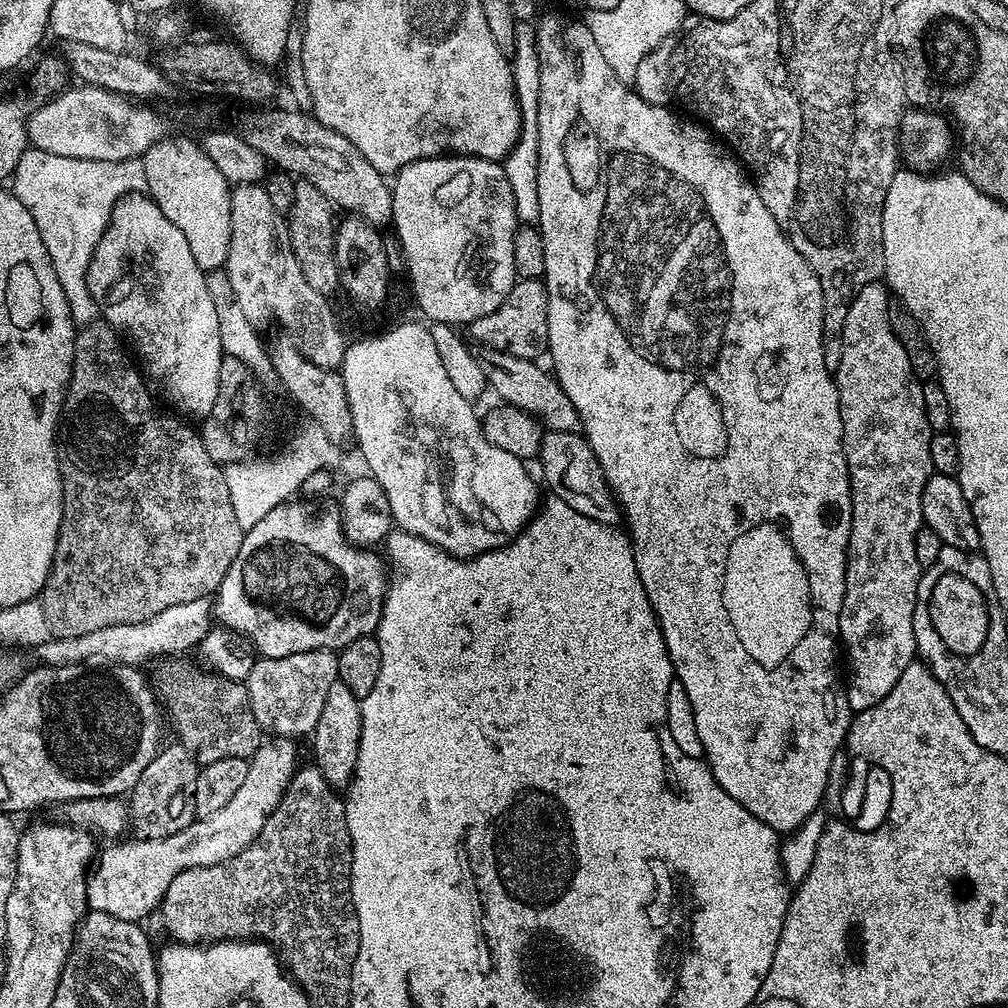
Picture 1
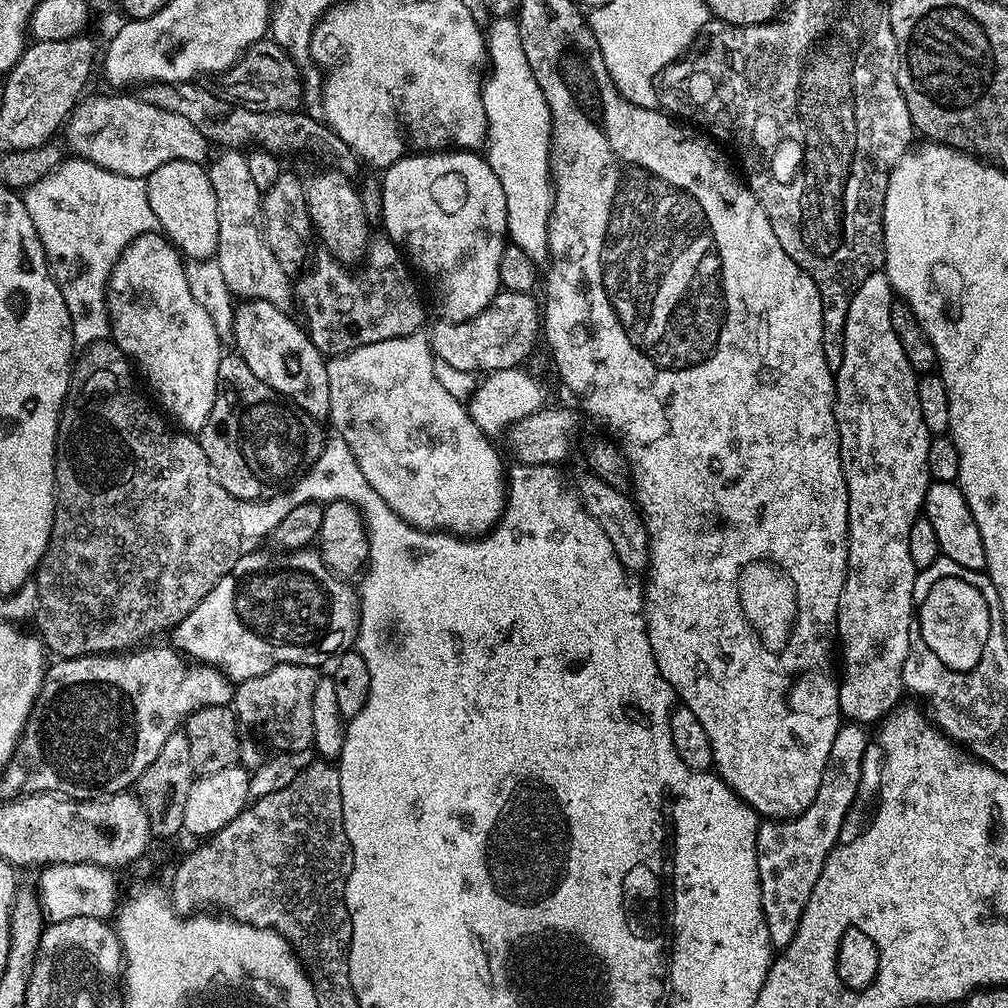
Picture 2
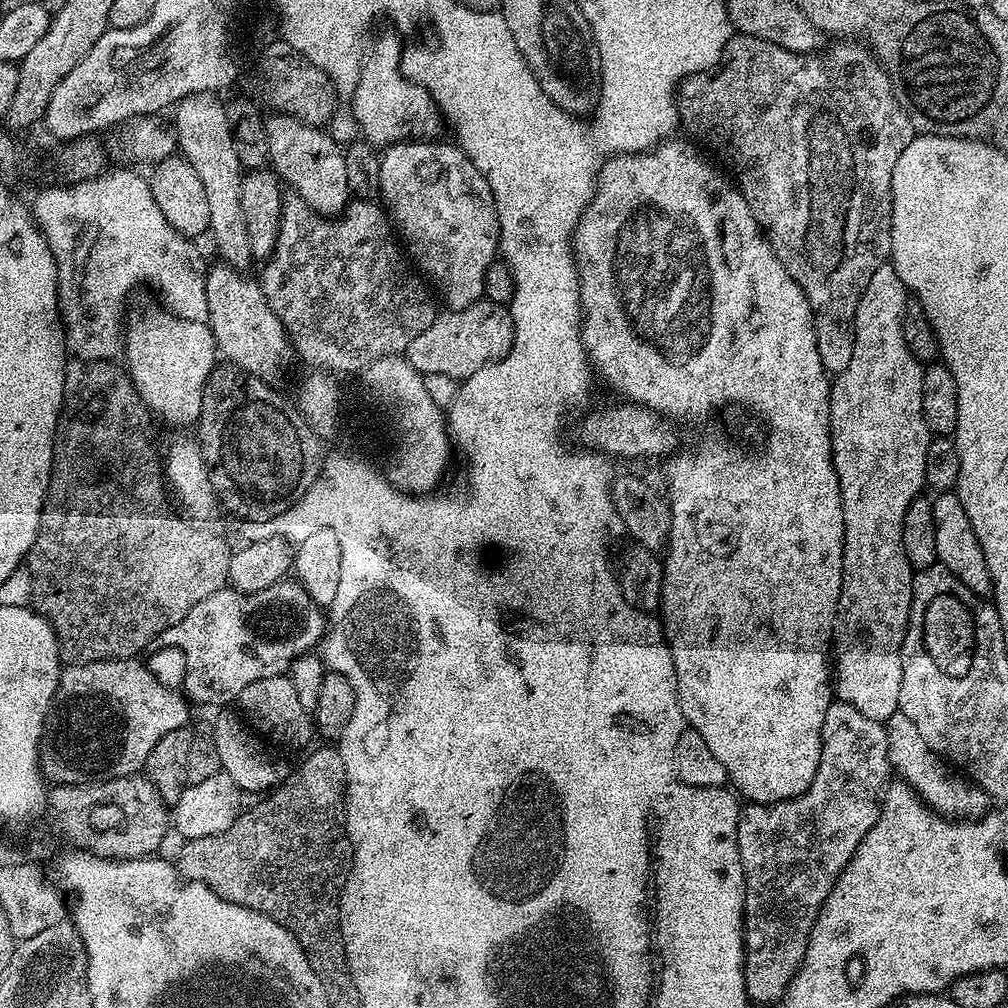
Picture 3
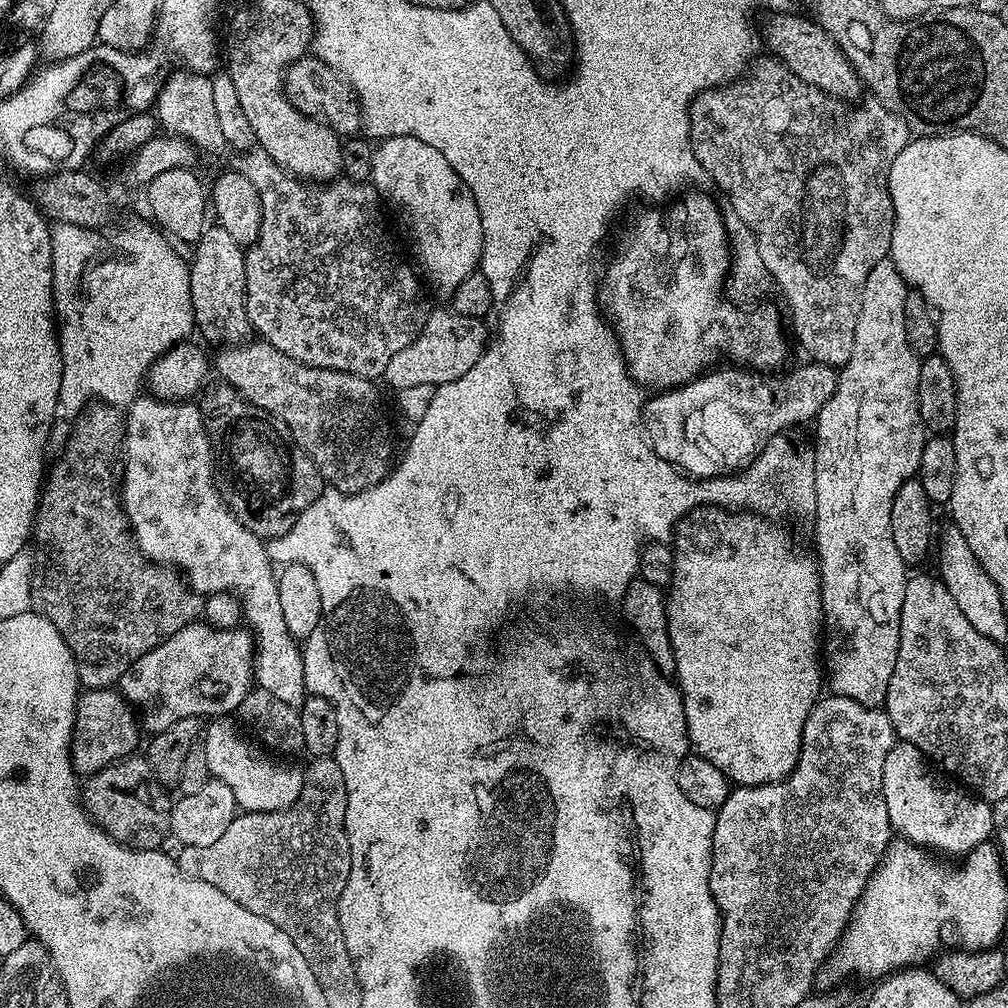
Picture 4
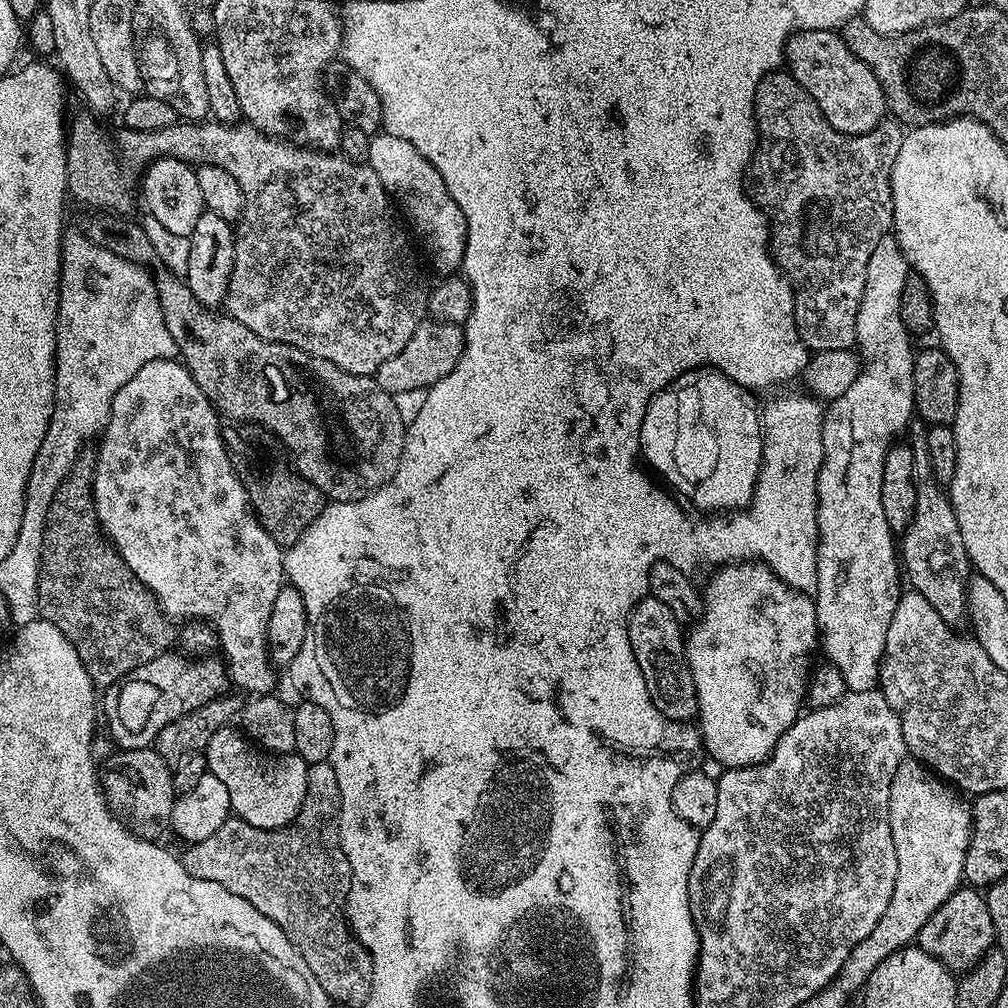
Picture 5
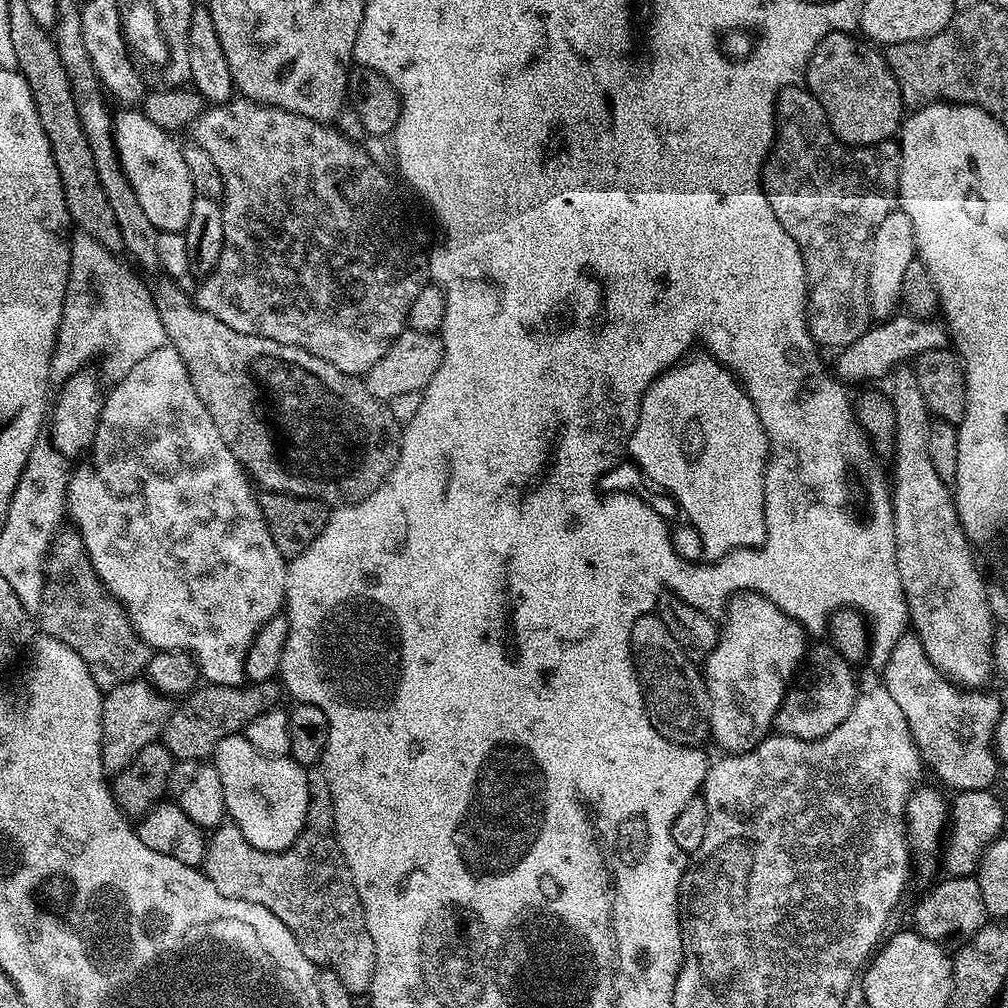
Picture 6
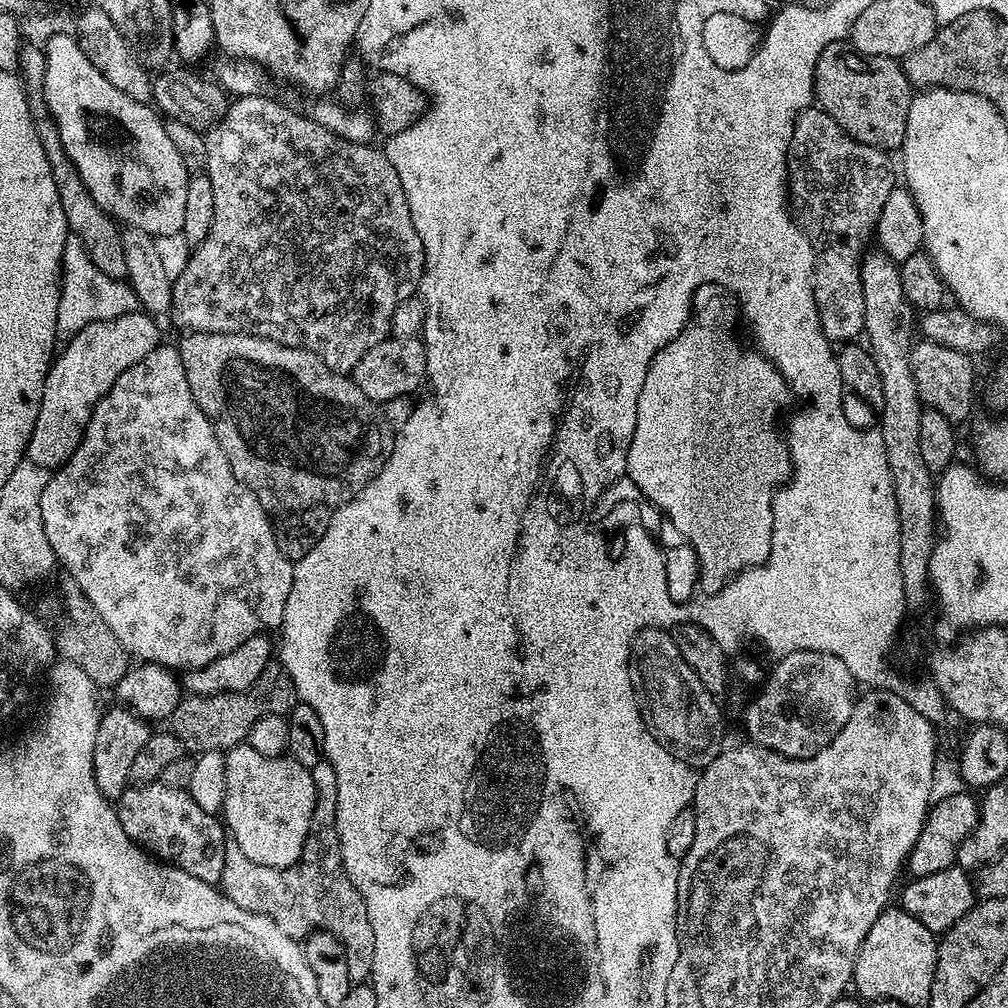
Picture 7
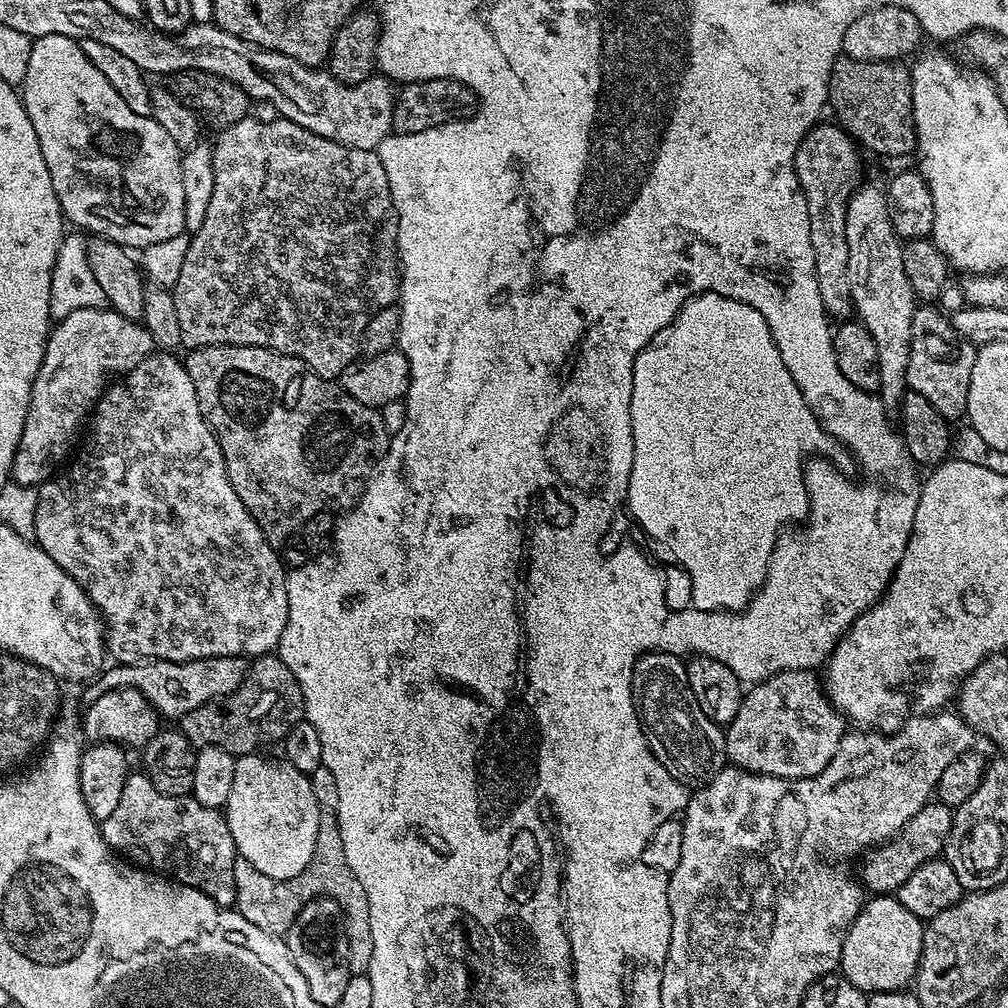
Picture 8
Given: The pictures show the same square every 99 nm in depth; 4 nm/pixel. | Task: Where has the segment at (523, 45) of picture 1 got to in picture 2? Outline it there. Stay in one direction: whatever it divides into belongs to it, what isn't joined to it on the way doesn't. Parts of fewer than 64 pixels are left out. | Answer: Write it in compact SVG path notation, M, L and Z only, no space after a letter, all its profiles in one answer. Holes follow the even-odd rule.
M501 16L493 19L491 23L492 25L486 28L486 60L490 67L483 77L482 87L480 89L482 106L486 110L486 122L488 123L488 134L486 137L486 149L488 148L488 152L486 151L486 159L490 170L494 170L494 174L498 174L498 182L502 182L502 190L506 194L508 240L511 243L517 244L522 250L526 250L526 254L531 260L544 262L548 260L548 223L550 222L550 214L552 213L552 198L554 195L554 189L552 187L552 119L550 118L550 110L546 106L546 98L538 86L534 74L530 70L530 62L526 62L526 54L522 51L522 34L518 30L515 19L510 16Z

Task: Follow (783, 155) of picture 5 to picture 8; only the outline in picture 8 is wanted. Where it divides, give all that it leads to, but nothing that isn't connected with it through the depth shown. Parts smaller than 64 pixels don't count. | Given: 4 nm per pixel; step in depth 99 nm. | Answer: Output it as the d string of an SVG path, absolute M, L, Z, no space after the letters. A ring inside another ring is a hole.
M835 122L817 123L802 138L794 158L794 170L804 191L810 214L810 242L814 246L814 266L818 278L818 294L822 294L824 312L833 321L853 319L852 295L848 281L846 250L846 206L860 180L861 149L855 140Z

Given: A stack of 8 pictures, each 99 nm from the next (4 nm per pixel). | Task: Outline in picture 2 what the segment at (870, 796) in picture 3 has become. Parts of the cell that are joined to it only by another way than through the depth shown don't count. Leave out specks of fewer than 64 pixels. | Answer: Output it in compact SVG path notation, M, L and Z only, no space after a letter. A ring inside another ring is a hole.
M841 723L838 734L834 738L834 746L830 746L830 758L822 774L822 786L818 786L818 798L814 798L814 802L810 802L808 809L794 820L781 822L765 819L757 827L756 857L760 879L760 901L773 949L783 950L794 938L798 930L798 922L802 918L802 910L806 902L810 902L814 882L818 882L818 874L822 874L822 866L826 858L841 839L840 831L844 828L844 819L847 818L848 811L851 810L852 803L860 792L860 779L864 776L864 755L868 752L868 736L864 732L867 731L857 723Z

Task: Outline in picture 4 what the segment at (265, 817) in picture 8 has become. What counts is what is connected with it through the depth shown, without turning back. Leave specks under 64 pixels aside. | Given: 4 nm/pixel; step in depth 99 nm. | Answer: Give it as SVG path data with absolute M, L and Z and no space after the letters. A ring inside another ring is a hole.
M231 715L213 716L203 729L202 743L206 750L206 766L209 777L226 782L226 786L230 786L236 799L237 809L246 812L286 811L296 801L302 790L303 771L299 767L296 769L292 764L271 760L267 756L269 753L263 747L253 743L242 731L241 725L232 719Z

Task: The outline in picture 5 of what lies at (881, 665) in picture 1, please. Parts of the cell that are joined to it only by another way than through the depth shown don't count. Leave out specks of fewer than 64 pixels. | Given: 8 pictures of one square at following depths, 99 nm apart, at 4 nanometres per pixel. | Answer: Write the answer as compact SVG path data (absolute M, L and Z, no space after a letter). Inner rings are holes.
M889 234L874 246L874 254L870 254L870 262L866 265L866 286L862 290L862 302L858 310L856 319L856 342L858 355L862 361L858 378L854 380L850 390L842 394L842 398L831 401L827 405L824 414L824 425L822 426L822 450L824 451L824 461L820 467L818 482L816 483L816 493L818 494L818 534L820 535L820 545L816 551L816 587L814 589L814 603L816 606L816 631L818 633L818 644L828 655L827 663L837 668L842 674L845 687L851 692L873 691L880 679L880 659L886 650L886 630L890 630L890 618L894 618L894 610L898 606L902 595L900 580L902 584L902 564L898 559L898 544L894 539L894 533L886 522L886 514L882 514L882 470L886 462L888 449L892 447L894 441L903 432L909 431L914 420L916 410L916 395L914 394L914 362L916 352L912 343L913 337L906 330L902 322L902 286L906 286L906 278L910 274L907 258L902 254L900 244L896 241L895 235Z

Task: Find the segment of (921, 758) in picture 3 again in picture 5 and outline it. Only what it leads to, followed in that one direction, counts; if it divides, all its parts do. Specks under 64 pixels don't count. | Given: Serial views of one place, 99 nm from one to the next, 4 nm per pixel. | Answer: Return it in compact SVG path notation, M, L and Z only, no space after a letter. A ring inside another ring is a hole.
M905 758L898 766L894 778L890 782L890 834L894 838L894 854L898 854L898 878L894 882L894 894L890 898L890 906L886 906L886 914L870 930L870 934L860 942L862 956L890 958L900 948L907 948L915 941L917 934L926 926L930 914L950 898L964 880L964 863L966 850L972 837L972 809L965 797L953 785L937 776L931 768L915 758Z

